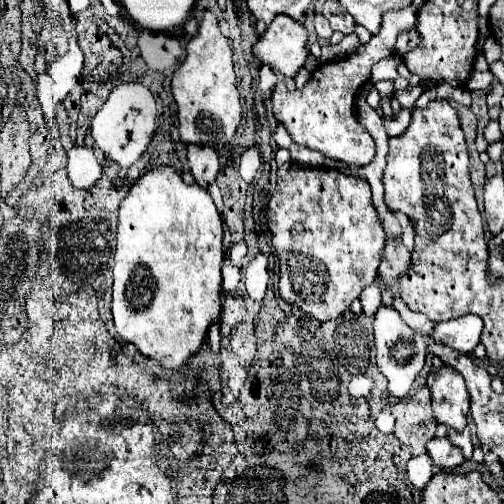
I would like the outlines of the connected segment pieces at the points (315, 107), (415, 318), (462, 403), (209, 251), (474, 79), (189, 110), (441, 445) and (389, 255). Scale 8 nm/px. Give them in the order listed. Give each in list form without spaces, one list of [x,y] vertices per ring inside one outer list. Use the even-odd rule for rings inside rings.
[[[413,5],[405,9],[397,9],[397,11],[387,11],[383,15],[379,35],[371,37],[371,41],[361,45],[353,55],[339,61],[325,63],[319,69],[315,69],[303,89],[289,93],[287,87],[281,83],[271,97],[273,113],[277,115],[279,123],[285,125],[291,139],[297,145],[315,149],[323,153],[325,157],[345,165],[363,167],[371,163],[375,157],[375,141],[355,117],[355,95],[359,87],[369,81],[371,67],[379,63],[381,59],[387,59],[393,55],[397,35],[401,31],[411,29],[415,21],[417,21],[417,9]]]
[[[397,299],[397,301],[393,303],[393,307],[395,307],[395,309],[399,311],[399,315],[401,315],[415,331],[419,331],[419,333],[425,333],[425,331],[429,333],[429,331],[435,327],[435,323],[433,323],[433,321],[429,323],[425,315],[415,315],[413,311],[409,311],[401,299]]]
[[[447,365],[435,373],[431,399],[437,423],[443,423],[455,431],[463,431],[467,427],[469,395],[463,375],[457,375],[453,367]]]
[[[163,165],[163,167],[157,167],[157,169],[141,175],[129,187],[129,193],[125,195],[125,199],[119,203],[119,229],[117,229],[117,251],[115,251],[115,269],[113,269],[115,283],[113,283],[113,305],[111,305],[117,333],[123,337],[123,341],[135,345],[139,353],[143,353],[151,359],[157,359],[161,363],[161,367],[171,369],[171,371],[183,369],[185,361],[201,347],[209,325],[219,319],[219,313],[221,313],[221,263],[223,263],[223,221],[219,217],[219,211],[217,211],[209,191],[197,183],[185,185],[181,175],[171,165]]]
[[[473,71],[471,73],[471,79],[467,81],[467,89],[469,91],[485,91],[493,85],[495,77],[491,71],[485,71],[485,73],[479,73],[479,71]]]
[[[205,11],[199,33],[187,43],[187,57],[173,73],[171,91],[177,103],[179,135],[183,143],[211,145],[221,149],[233,139],[241,123],[241,103],[233,71],[233,55],[229,39],[219,31],[217,19],[211,11]]]
[[[447,437],[431,439],[427,443],[427,453],[433,459],[433,465],[443,467],[443,469],[453,469],[453,467],[457,467],[457,465],[461,465],[465,461],[459,447],[451,445]]]
[[[385,237],[385,249],[381,255],[379,275],[387,279],[391,285],[397,283],[397,275],[401,277],[409,265],[409,251],[399,239]]]

